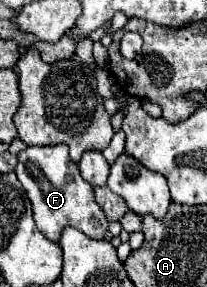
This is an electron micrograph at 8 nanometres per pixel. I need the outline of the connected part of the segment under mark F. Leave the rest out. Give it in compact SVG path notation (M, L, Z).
M46 145L46 147L26 147L18 155L16 175L26 189L28 199L34 207L34 221L38 229L54 243L58 243L60 233L66 225L72 225L86 233L88 237L102 239L108 231L106 215L100 211L98 203L94 201L92 187L82 179L78 165L70 161L66 145Z

